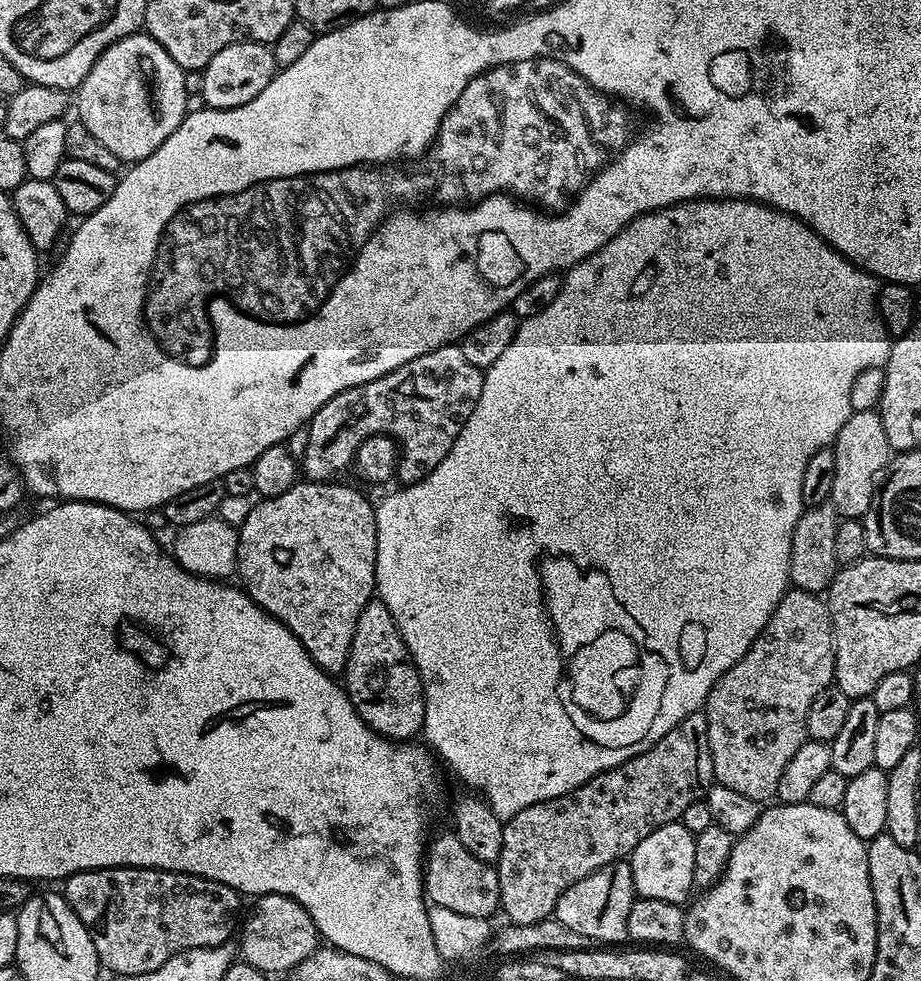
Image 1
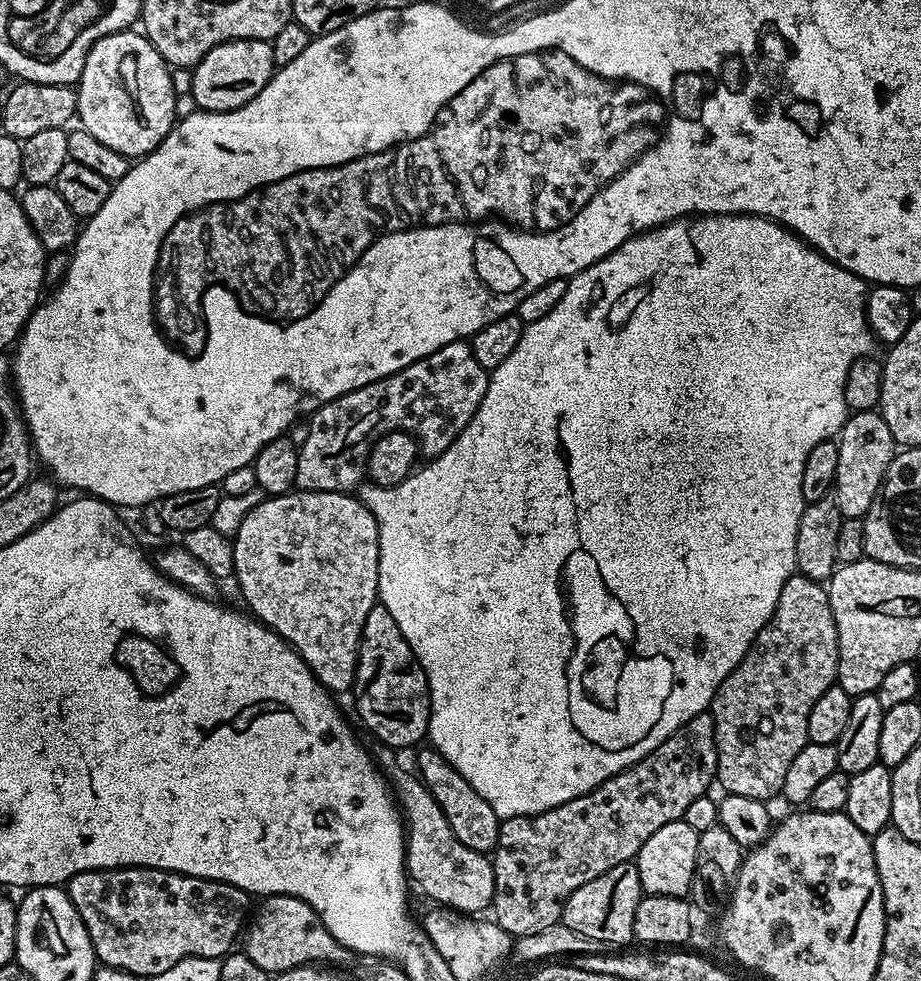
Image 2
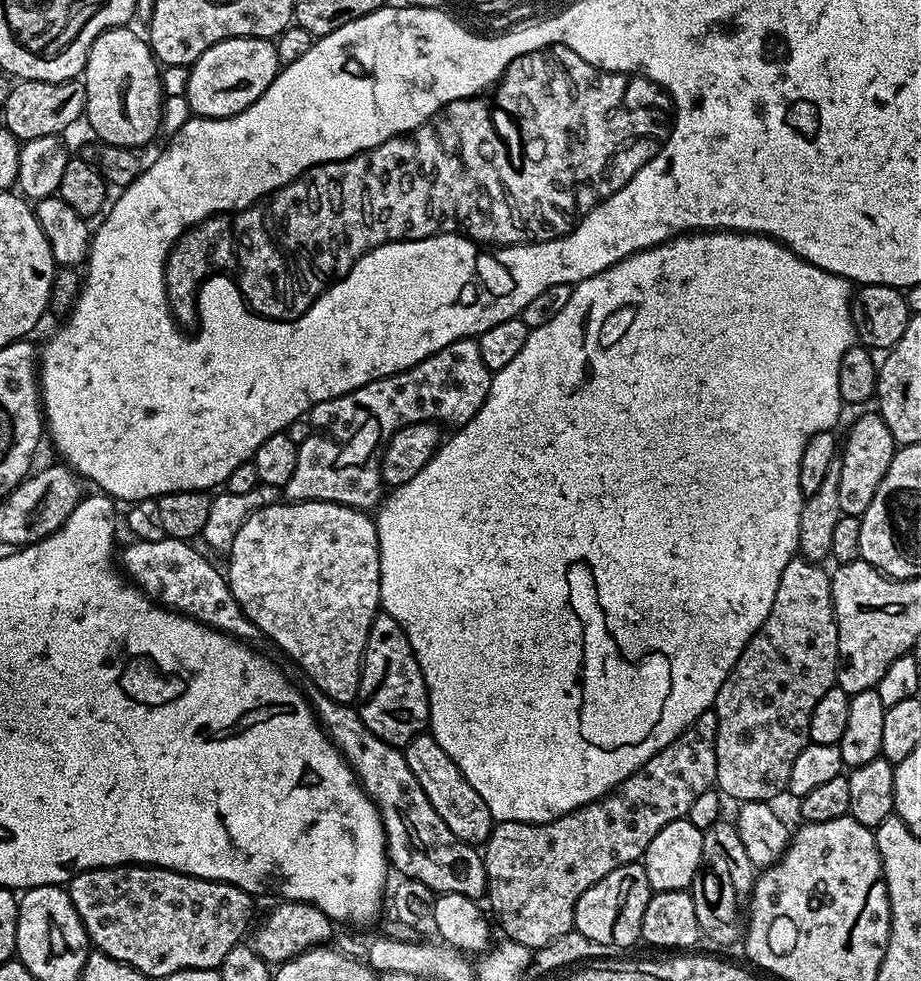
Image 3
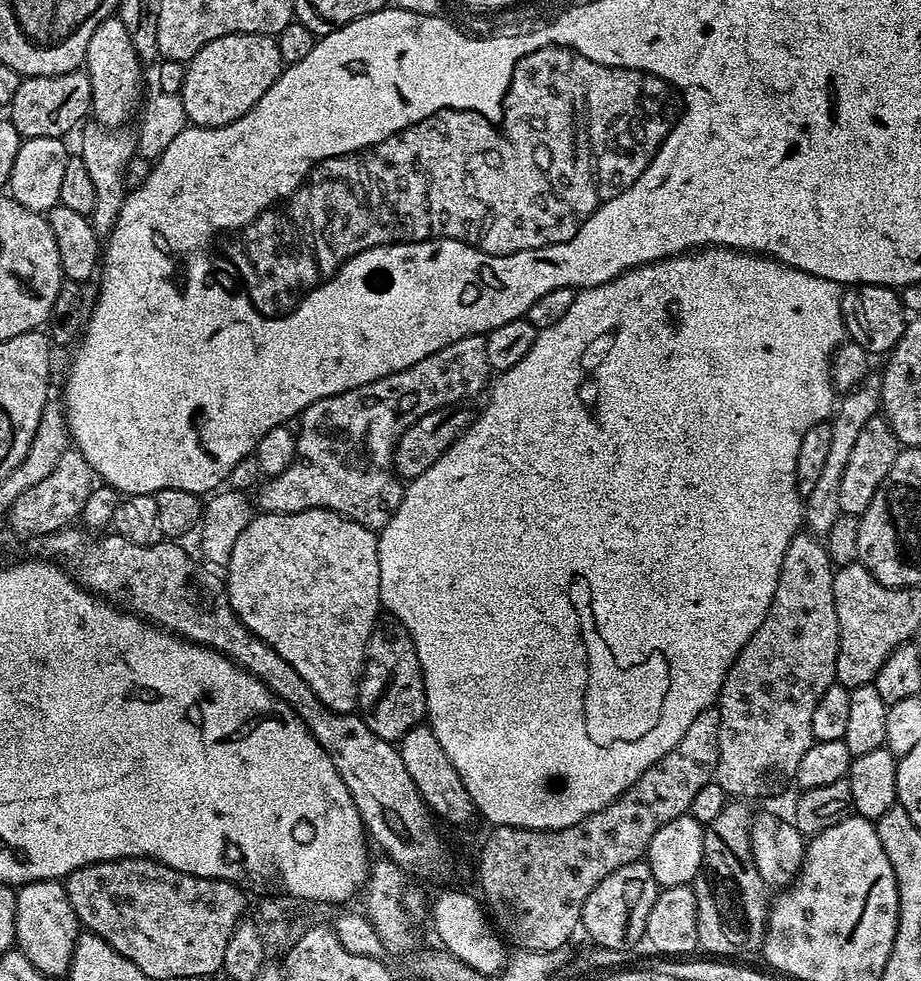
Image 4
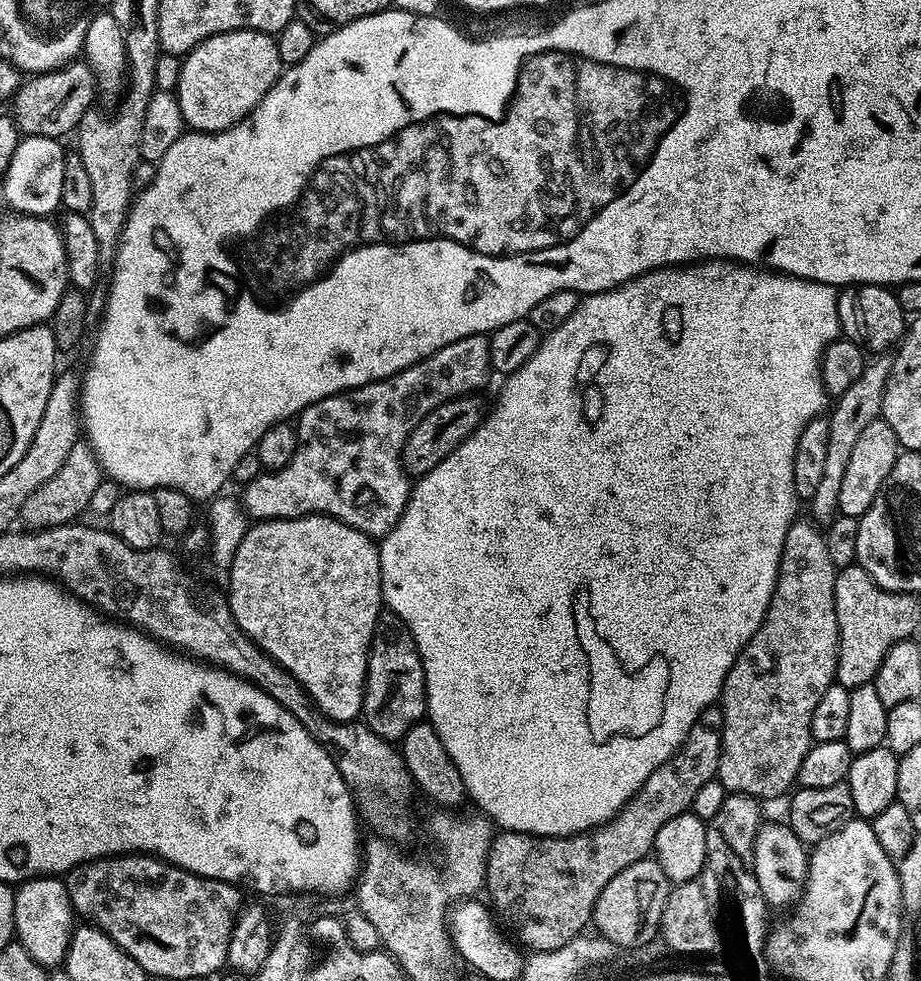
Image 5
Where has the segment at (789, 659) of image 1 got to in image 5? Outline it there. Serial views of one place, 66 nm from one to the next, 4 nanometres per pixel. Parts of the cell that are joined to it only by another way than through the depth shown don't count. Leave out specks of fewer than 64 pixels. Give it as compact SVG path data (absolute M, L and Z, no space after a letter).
M797 518L792 521L790 530L786 534L786 542L778 566L778 578L774 586L774 594L770 598L770 606L766 610L762 626L758 626L754 638L750 638L750 642L746 642L746 646L738 654L734 666L730 666L730 670L726 674L724 689L720 691L718 701L719 707L724 710L724 728L720 731L720 765L716 775L729 794L755 796L761 802L772 800L775 796L782 795L784 791L787 793L797 783L796 771L802 766L802 758L812 749L814 743L810 730L810 718L814 714L814 706L818 706L822 694L826 694L828 687L834 683L838 658L840 657L840 631L838 630L838 614L836 613L836 599L834 598L834 586L836 585L838 569L834 566L834 562L830 562L830 553L826 551L823 531L819 527L816 529L815 526L817 527L817 525L811 519L808 520Z

